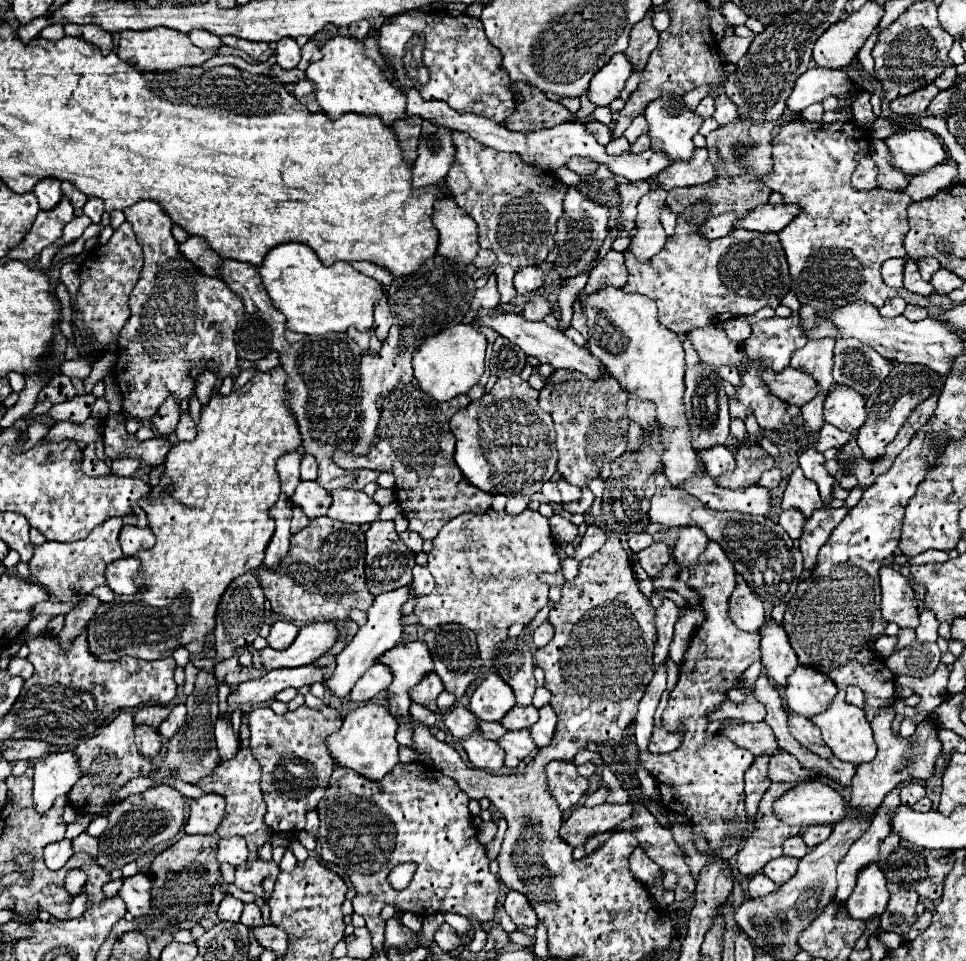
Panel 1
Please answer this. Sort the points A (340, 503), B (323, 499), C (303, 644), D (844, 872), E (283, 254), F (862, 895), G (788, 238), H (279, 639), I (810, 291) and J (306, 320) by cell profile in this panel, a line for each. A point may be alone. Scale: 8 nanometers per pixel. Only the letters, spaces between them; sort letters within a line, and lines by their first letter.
A
B
C
D
E J
F
G I
H

